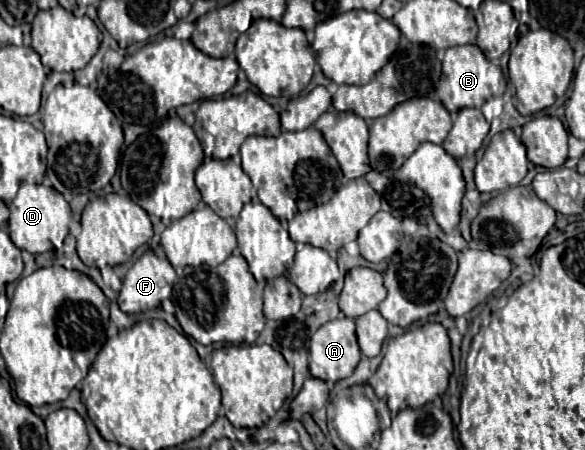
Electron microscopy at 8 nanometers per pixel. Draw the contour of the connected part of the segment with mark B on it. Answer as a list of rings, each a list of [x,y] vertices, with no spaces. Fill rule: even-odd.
[[[476,44],[452,46],[446,50],[446,56],[442,60],[442,76],[436,92],[440,102],[450,114],[456,114],[462,108],[482,108],[482,104],[488,98],[502,96],[504,90],[506,90],[506,78],[502,70],[496,64],[488,62]]]

